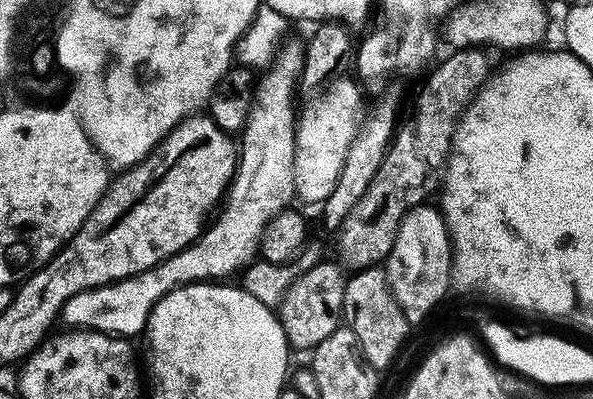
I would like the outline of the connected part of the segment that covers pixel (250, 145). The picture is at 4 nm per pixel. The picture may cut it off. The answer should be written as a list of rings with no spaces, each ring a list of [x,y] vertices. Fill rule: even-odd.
[[[288,43],[283,44],[282,50],[279,50],[272,61],[270,68],[263,74],[262,78],[255,84],[256,102],[252,107],[252,112],[248,117],[248,122],[242,130],[242,137],[238,143],[238,164],[236,166],[236,176],[233,177],[232,183],[228,186],[228,194],[223,200],[222,206],[219,208],[218,214],[209,222],[205,228],[203,235],[199,239],[195,239],[186,249],[182,249],[178,253],[174,253],[166,261],[162,261],[157,267],[152,267],[149,271],[143,271],[141,275],[132,275],[129,279],[120,279],[116,283],[108,283],[104,287],[89,287],[87,291],[78,293],[74,297],[70,297],[70,301],[66,301],[62,308],[63,322],[68,322],[67,326],[72,329],[83,329],[86,331],[101,331],[103,335],[119,335],[121,337],[133,337],[145,330],[148,326],[148,318],[153,309],[156,308],[156,302],[162,297],[166,297],[171,291],[184,287],[187,283],[198,283],[201,281],[224,281],[227,275],[243,272],[250,263],[257,258],[260,249],[260,239],[264,236],[264,230],[270,225],[270,221],[274,221],[274,217],[278,217],[278,213],[289,210],[293,206],[292,199],[297,198],[296,194],[296,129],[298,126],[298,107],[296,111],[296,97],[298,98],[298,84],[300,74],[303,72],[304,52],[301,44]]]

